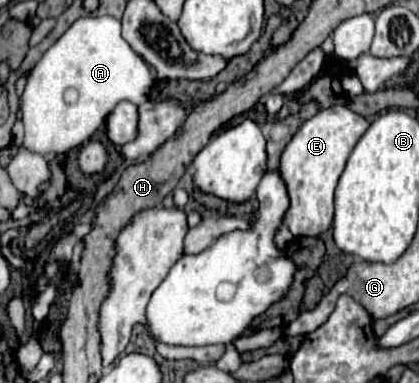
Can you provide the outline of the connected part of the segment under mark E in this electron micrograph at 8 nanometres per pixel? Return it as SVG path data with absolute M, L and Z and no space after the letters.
M344 105L320 109L312 119L304 121L286 145L278 173L288 189L290 205L284 215L284 225L294 237L318 237L334 219L334 189L344 171L346 159L354 145L368 129L368 121Z

